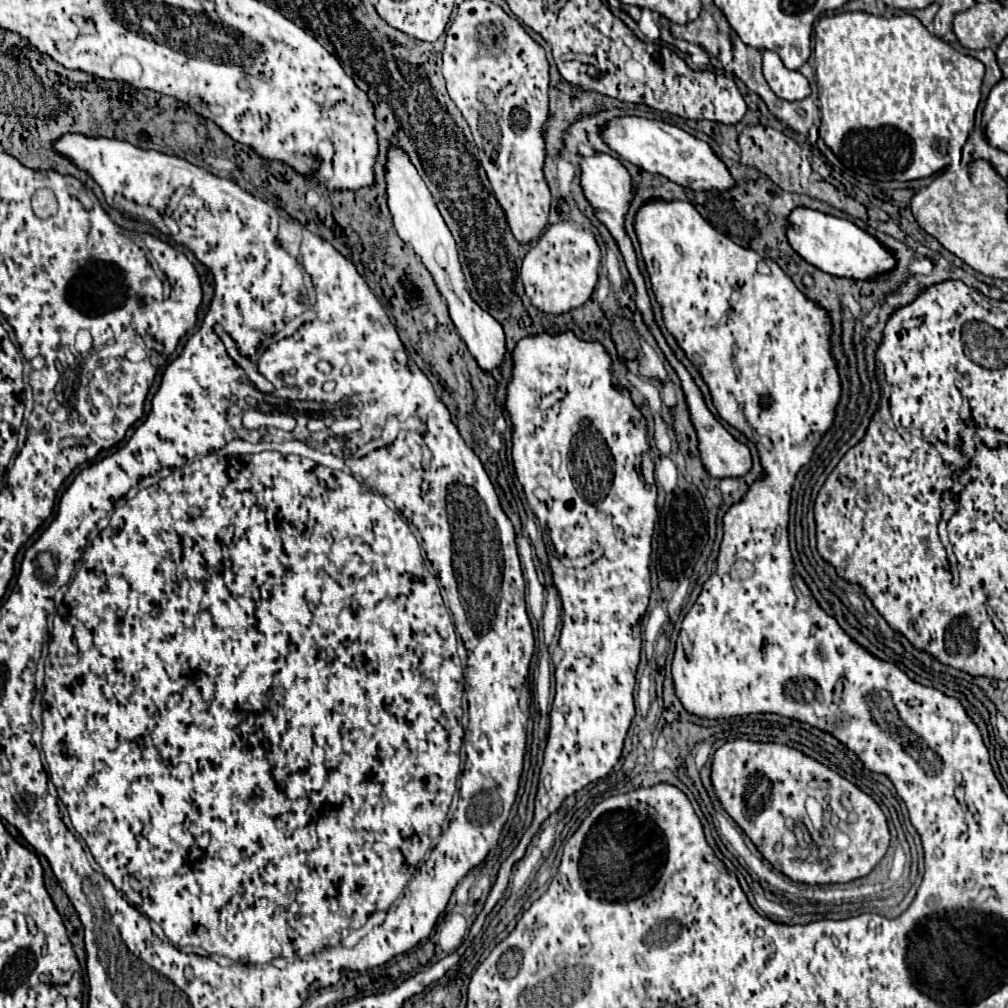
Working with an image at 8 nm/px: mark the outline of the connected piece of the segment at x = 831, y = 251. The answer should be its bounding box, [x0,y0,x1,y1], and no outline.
[786,208,894,280]

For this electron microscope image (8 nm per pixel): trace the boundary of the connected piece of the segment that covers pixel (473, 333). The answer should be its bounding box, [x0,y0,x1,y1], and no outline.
[386,146,506,376]

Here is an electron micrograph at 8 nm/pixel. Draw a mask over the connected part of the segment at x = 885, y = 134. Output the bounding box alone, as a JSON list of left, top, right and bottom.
[814,12,982,180]

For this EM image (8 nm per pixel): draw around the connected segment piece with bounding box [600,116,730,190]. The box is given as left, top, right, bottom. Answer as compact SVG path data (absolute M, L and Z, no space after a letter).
M620 116L606 122L606 126L600 130L600 136L620 158L640 166L646 172L662 174L680 186L692 190L726 190L726 186L730 186L730 172L712 152L712 148L678 126L640 116Z

